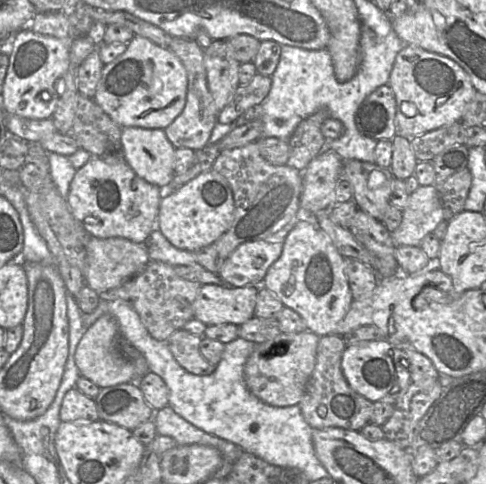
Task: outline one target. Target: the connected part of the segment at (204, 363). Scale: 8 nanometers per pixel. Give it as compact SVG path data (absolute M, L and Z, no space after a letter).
M180 329L166 341L174 359L187 372L195 375L209 375L213 373L216 366L202 357L199 351L201 339L200 336Z

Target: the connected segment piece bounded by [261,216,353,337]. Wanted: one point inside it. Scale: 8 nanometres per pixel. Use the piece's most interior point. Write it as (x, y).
(309, 277)

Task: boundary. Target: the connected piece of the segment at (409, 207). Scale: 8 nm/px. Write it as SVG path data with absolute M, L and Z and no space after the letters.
M419 185L409 194L402 208L402 221L391 232L396 247L402 245L420 246L422 239L433 232L444 220L438 189L435 185Z

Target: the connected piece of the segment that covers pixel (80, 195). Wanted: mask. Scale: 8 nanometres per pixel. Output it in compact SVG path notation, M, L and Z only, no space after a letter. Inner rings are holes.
M111 154L91 157L76 171L67 203L74 217L92 237L121 237L144 244L156 224L163 194L163 189L139 177L122 155Z

